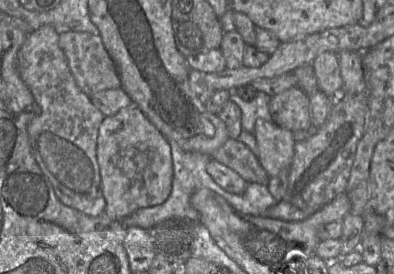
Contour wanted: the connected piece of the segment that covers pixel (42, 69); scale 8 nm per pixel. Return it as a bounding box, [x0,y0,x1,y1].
[17,25,106,217]

